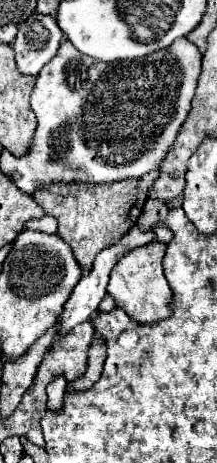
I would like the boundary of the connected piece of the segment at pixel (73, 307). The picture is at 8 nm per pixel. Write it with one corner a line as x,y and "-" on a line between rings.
134,225
134,227
130,229
130,233
126,233
120,241
116,241
114,245
110,245
110,247
102,249
102,253
98,253
98,255
96,255
92,269
90,269
86,275
82,275
82,279
78,281
78,285
74,287
74,291
72,291
70,299
68,299
68,301
66,301
66,305
64,305
64,313
62,313
62,317
60,317
60,331
58,331
58,337
66,335
70,327
76,327
78,323
82,323
82,321
86,321
86,319
90,319
90,317
92,317
92,313
98,309
100,301
106,297
108,275
110,275
112,267
118,263
118,259
120,259
124,253
132,251
134,247
146,245
146,243
150,243
150,241
154,241
154,239
156,239
156,235
154,235
154,231
152,231
152,229
150,229
150,231
142,231
138,225

